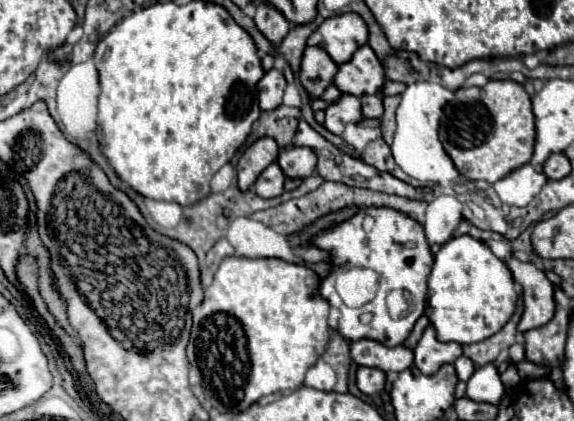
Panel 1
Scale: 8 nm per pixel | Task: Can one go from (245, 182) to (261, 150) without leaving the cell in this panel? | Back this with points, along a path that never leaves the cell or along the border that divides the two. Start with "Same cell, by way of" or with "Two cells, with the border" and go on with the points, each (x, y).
Same cell, by way of (251, 166)

